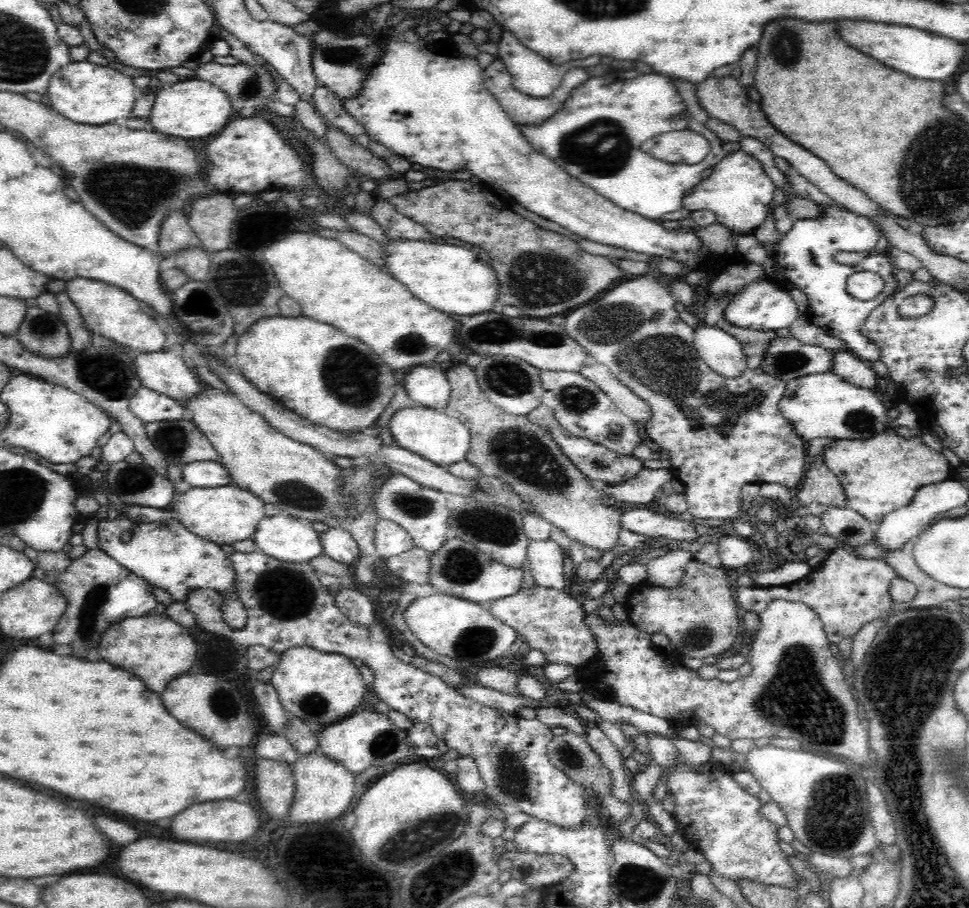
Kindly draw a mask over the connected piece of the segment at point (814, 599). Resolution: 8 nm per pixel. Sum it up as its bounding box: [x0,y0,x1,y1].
[733,547,896,644]

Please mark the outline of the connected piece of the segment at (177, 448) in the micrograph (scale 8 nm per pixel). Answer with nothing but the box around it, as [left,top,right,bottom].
[146,417,218,466]

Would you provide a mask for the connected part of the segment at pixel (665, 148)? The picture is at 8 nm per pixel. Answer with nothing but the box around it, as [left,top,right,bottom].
[641,130,711,164]

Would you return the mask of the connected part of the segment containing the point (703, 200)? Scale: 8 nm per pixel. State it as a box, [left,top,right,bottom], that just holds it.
[683,149,774,233]

